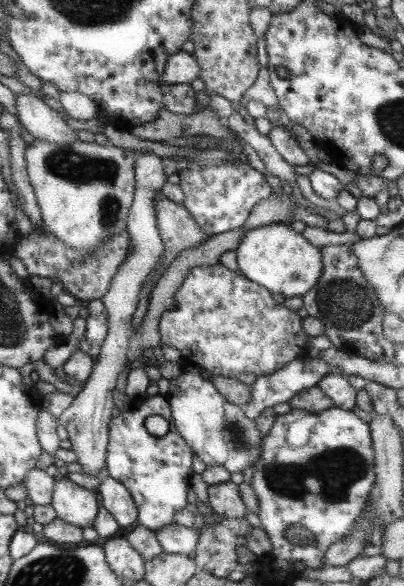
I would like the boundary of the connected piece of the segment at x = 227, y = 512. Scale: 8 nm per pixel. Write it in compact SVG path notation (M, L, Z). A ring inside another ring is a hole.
M230 480L208 486L207 501L211 511L220 518L240 520L245 517L246 507L239 497L237 485Z

